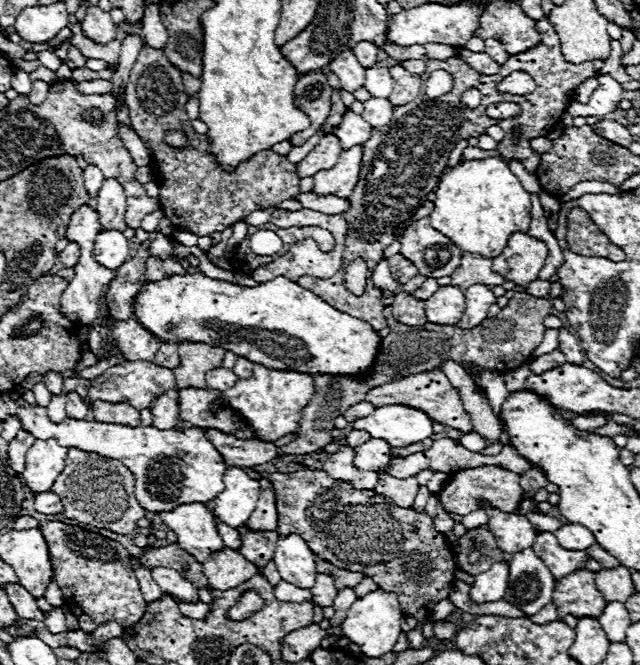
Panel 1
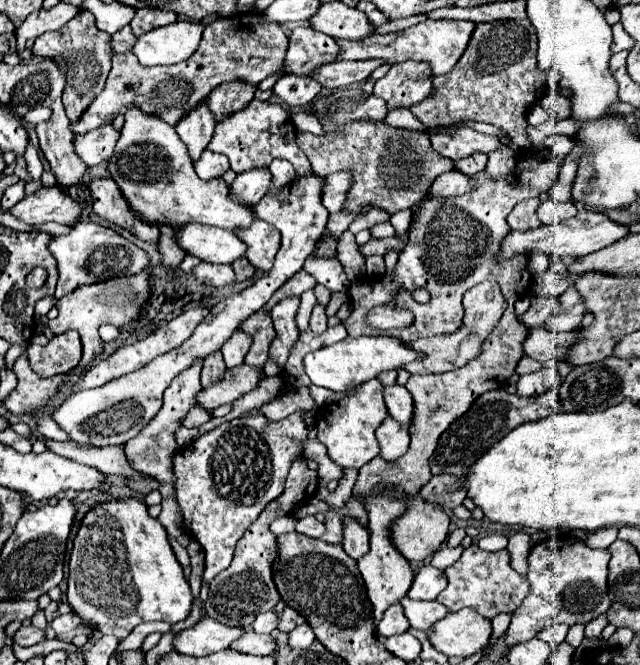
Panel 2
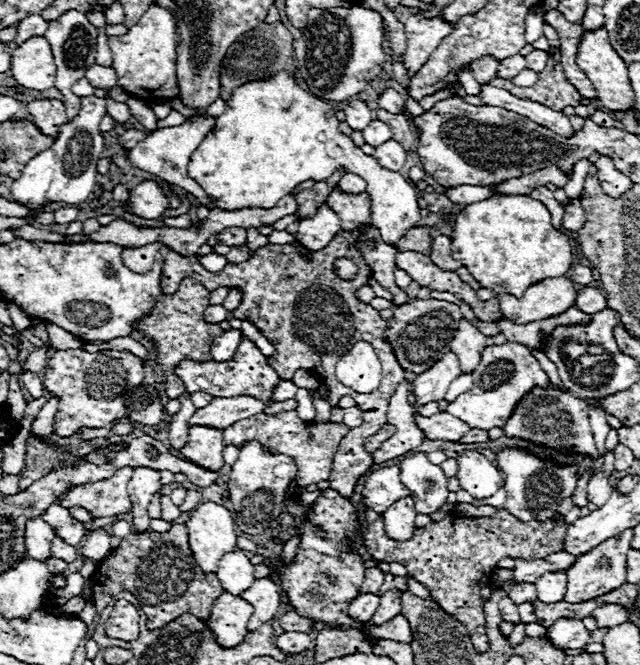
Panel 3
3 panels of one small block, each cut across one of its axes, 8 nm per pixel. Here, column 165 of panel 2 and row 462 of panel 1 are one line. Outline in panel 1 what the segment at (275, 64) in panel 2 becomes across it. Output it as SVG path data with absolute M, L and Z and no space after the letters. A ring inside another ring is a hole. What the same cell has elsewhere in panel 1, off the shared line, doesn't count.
M68 448L66 468L56 478L52 492L60 496L66 518L96 528L106 528L116 534L134 534L136 522L146 516L146 510L138 504L134 496L132 472L122 462L98 456L94 452Z

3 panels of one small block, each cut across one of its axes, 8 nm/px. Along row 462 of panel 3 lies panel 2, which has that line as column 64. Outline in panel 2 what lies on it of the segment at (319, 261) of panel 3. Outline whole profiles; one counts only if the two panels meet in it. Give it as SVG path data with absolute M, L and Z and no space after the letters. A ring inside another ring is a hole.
M68 330L54 336L46 346L30 344L26 352L30 366L38 376L56 376L78 366L82 358L82 344L78 332Z

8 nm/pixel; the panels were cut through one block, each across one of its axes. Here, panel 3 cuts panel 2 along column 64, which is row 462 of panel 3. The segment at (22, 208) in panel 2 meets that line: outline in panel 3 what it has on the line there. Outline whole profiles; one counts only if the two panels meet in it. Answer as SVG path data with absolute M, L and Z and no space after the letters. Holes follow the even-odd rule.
M190 426L188 442L182 448L182 456L186 456L196 466L204 466L206 470L220 470L224 466L224 440L218 428L210 426Z

